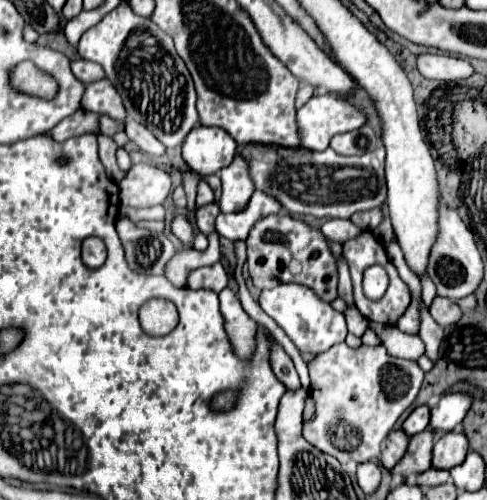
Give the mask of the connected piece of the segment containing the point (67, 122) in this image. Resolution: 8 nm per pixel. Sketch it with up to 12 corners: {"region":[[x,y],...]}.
{"region":[[76,111],[48,135],[66,141],[82,133],[100,135],[100,113]]}

